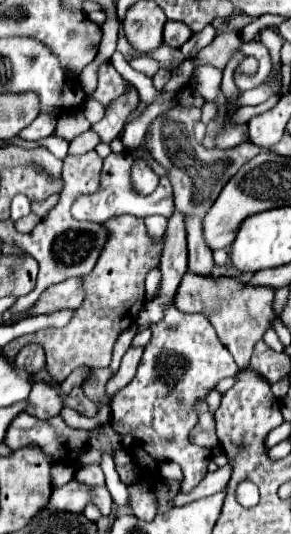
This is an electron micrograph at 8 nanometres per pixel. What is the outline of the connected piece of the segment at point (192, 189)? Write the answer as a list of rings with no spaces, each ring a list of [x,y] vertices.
[[[175,105],[165,115],[157,117],[149,127],[149,149],[153,159],[169,171],[169,179],[175,191],[175,205],[185,215],[187,223],[187,241],[189,241],[189,271],[195,275],[211,277],[213,269],[213,253],[203,241],[201,219],[217,199],[223,185],[241,169],[243,163],[253,159],[257,153],[267,151],[253,143],[241,143],[233,149],[205,149],[195,139],[195,123],[201,121],[201,109]]]

